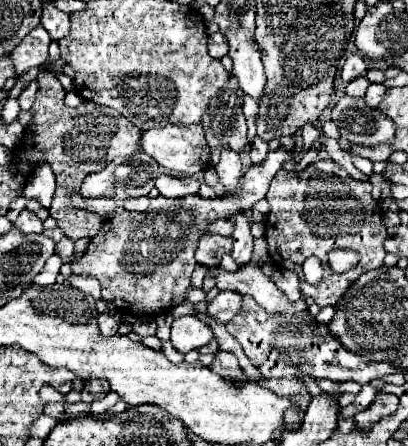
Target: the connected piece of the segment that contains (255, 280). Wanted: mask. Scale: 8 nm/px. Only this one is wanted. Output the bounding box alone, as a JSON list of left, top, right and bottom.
[211,237,307,314]

